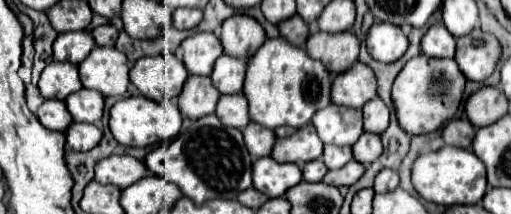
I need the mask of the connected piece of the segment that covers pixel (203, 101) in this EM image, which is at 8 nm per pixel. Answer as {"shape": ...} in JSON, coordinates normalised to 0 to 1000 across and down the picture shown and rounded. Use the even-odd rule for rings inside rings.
{"shape":[[[368,355],[360,421],[352,439],[352,523],[372,561],[419,533],[431,430],[415,393],[411,355]]]}

